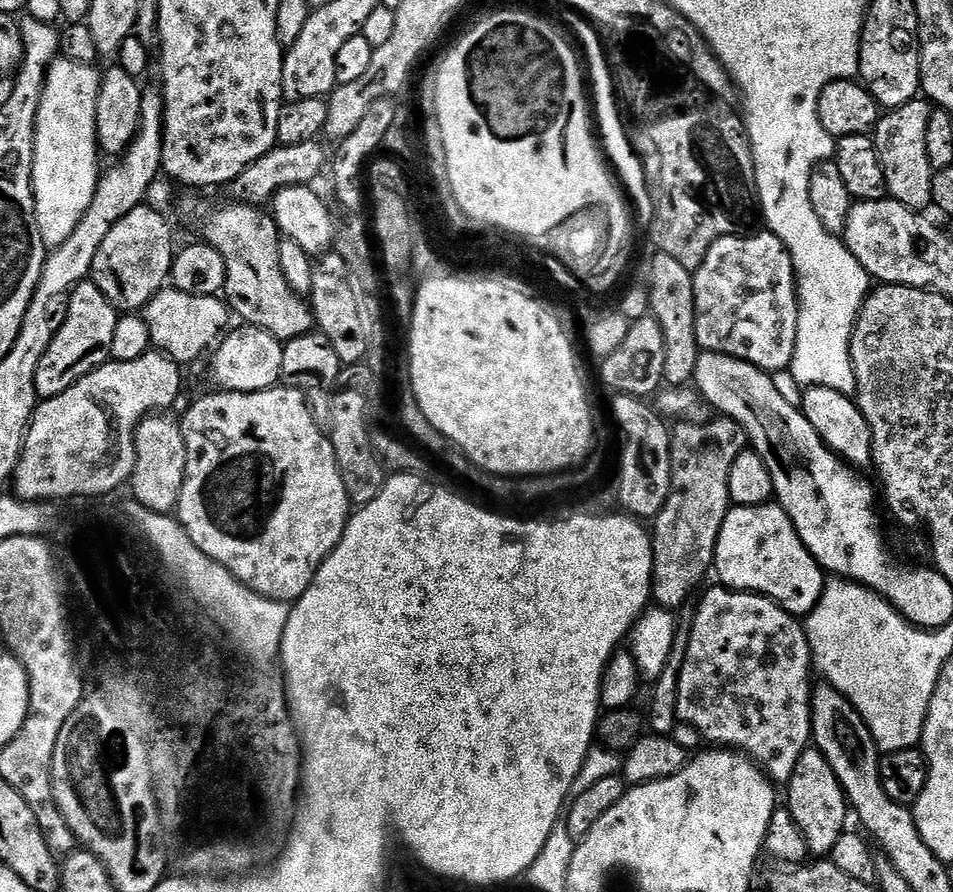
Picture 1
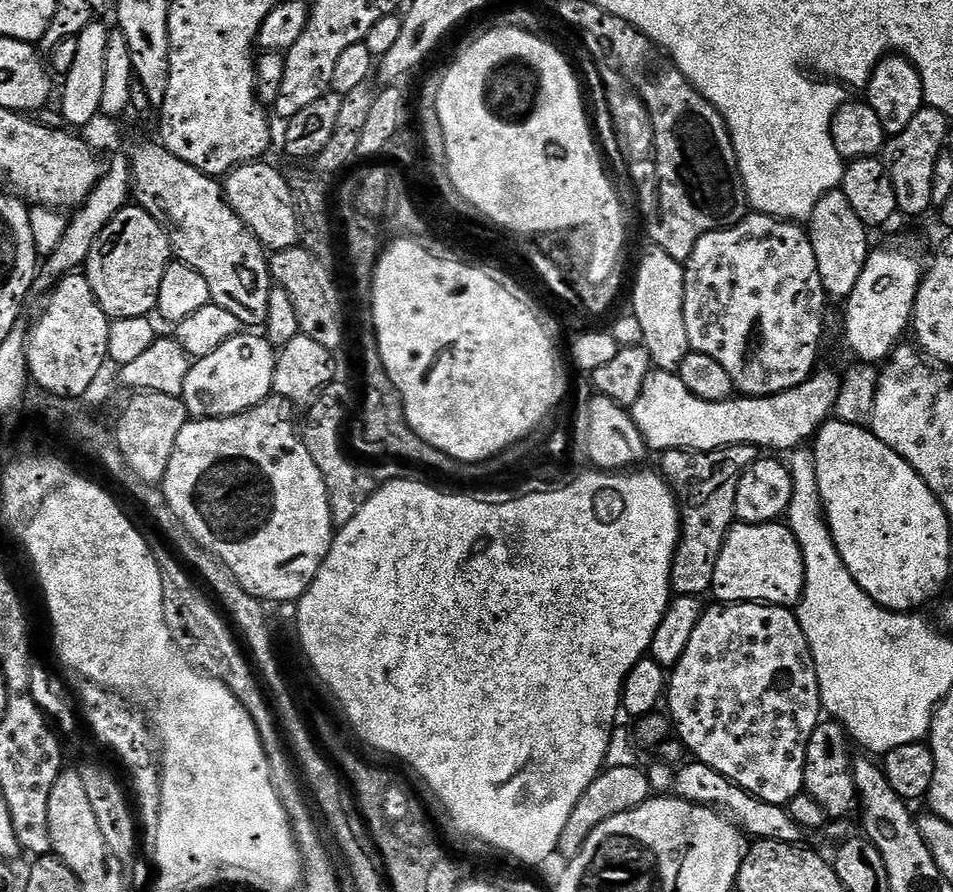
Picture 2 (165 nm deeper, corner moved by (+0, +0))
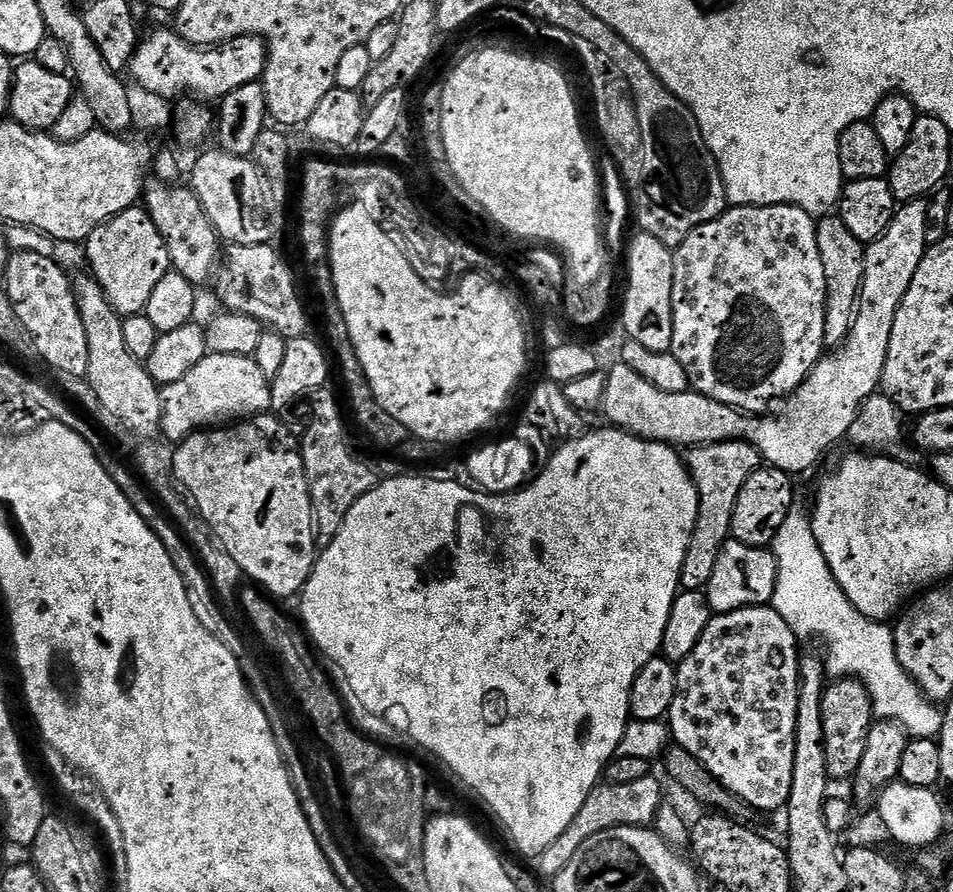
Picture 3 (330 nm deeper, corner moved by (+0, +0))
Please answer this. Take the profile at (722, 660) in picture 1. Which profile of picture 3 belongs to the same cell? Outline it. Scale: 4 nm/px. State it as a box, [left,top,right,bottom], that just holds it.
[666,606,802,812]

